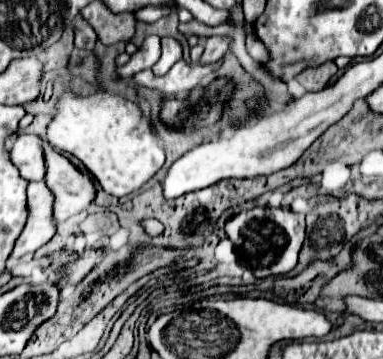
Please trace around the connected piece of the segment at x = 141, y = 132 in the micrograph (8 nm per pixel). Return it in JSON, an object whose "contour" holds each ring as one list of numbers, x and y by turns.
{"contour":[[63,91,57,113,47,127,47,141,59,151,75,155,107,193,123,197,141,189,165,163,159,139,141,117,143,113,119,95,95,93,77,99,71,91]]}

